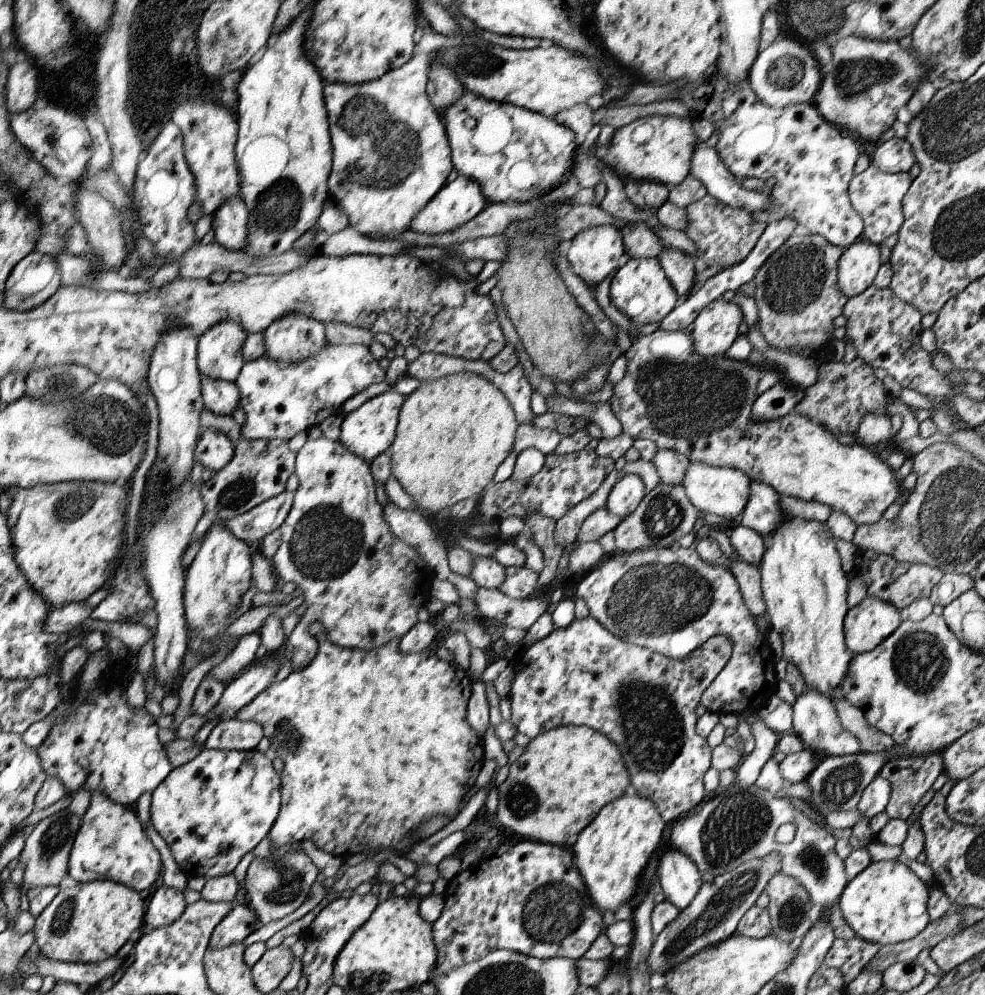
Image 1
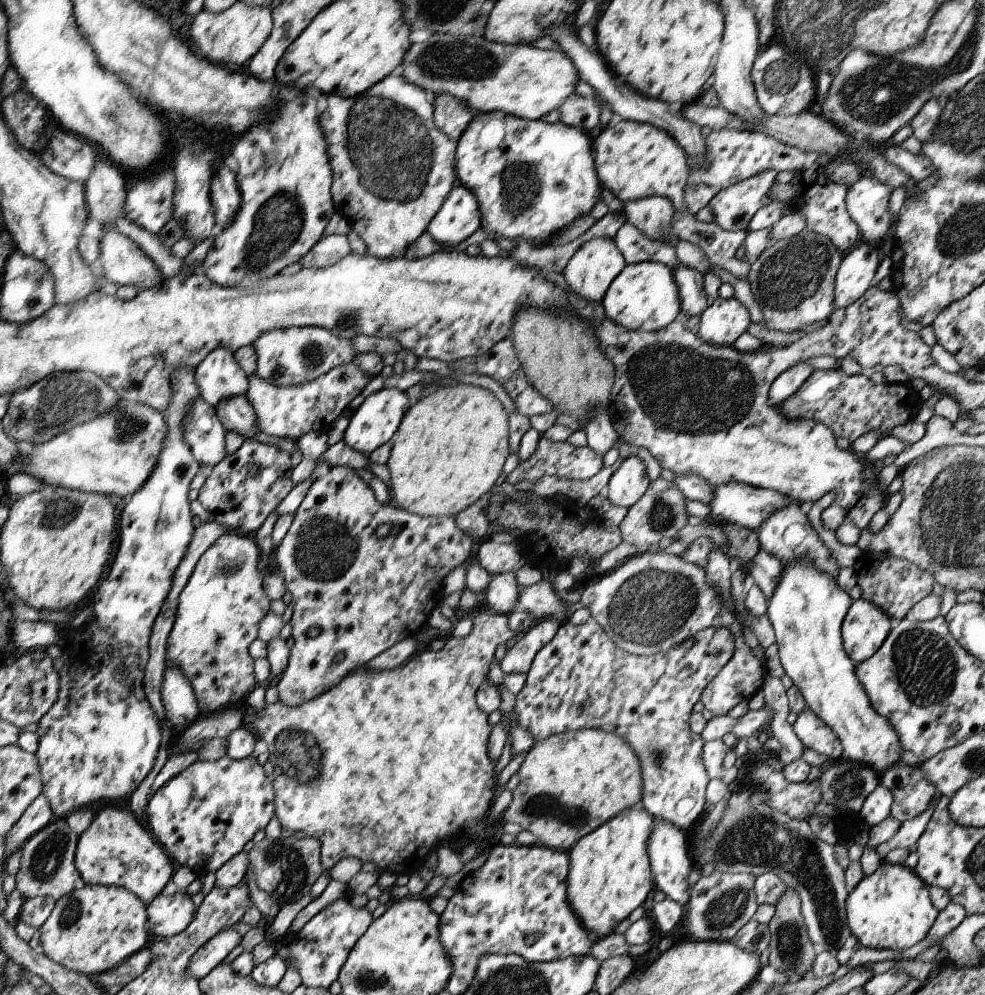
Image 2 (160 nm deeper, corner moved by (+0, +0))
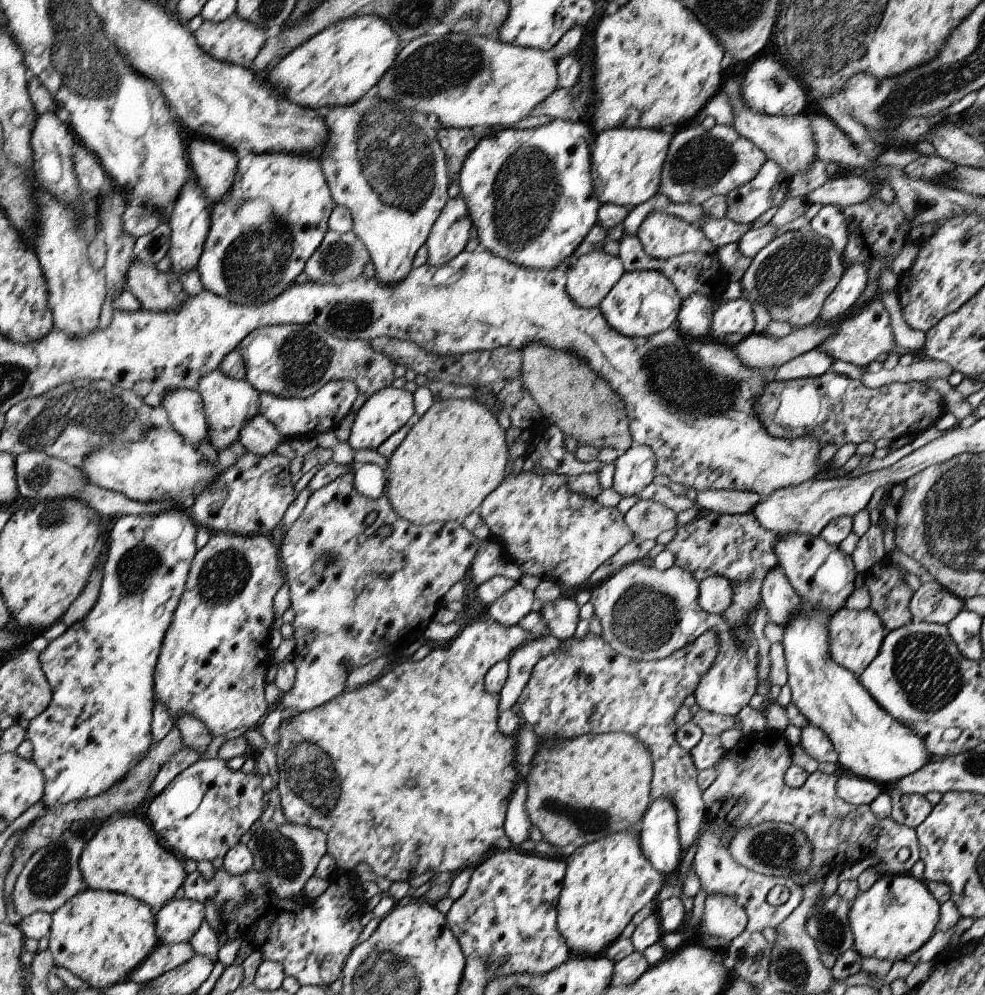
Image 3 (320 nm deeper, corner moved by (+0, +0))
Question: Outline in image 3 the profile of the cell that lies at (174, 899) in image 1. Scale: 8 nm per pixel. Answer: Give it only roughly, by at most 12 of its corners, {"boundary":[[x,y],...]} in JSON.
{"boundary":[[172,899],[156,913],[164,943],[188,943],[204,902]]}

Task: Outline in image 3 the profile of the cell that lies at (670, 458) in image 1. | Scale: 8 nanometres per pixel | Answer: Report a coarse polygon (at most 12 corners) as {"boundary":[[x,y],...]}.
{"boundary":[[706,489],[700,512],[752,513],[762,496],[750,491]]}

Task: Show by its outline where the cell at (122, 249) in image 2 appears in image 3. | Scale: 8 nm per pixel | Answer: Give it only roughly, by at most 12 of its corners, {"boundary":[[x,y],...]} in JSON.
{"boundary":[[132,263],[126,290],[149,311],[175,311],[189,297],[172,272]]}

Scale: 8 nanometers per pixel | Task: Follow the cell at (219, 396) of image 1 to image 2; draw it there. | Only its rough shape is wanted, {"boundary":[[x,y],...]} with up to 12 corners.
{"boundary":[[244,395],[214,408],[227,431],[245,439],[261,432]]}

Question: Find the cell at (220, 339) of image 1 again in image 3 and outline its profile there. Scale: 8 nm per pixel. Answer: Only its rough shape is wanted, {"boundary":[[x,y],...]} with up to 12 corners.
{"boundary":[[216,369],[200,379],[207,438],[220,452],[260,412],[260,392]]}

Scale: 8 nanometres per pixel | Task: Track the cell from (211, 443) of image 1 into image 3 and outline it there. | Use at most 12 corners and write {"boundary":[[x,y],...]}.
{"boundary":[[196,389],[168,391],[161,404],[173,428],[196,447],[207,436]]}

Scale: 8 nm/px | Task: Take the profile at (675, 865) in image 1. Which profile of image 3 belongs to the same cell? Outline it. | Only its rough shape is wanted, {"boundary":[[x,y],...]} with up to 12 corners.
{"boundary":[[656,799],[642,819],[644,856],[665,876],[683,857],[676,807]]}

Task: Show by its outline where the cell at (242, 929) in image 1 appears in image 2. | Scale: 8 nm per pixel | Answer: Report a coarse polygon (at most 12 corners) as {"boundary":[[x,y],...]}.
{"boundary":[[230,927],[200,947],[190,962],[191,976],[203,979],[238,946]]}

